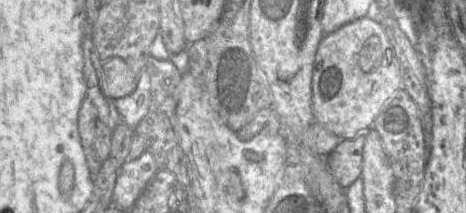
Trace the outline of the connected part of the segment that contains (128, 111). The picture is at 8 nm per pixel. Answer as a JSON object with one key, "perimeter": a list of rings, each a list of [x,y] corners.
{"perimeter":[[[143,70],[136,76],[138,76],[138,82],[135,91],[129,96],[113,100],[121,121],[132,129],[135,129],[147,115],[151,102],[149,74],[146,70]]]}

